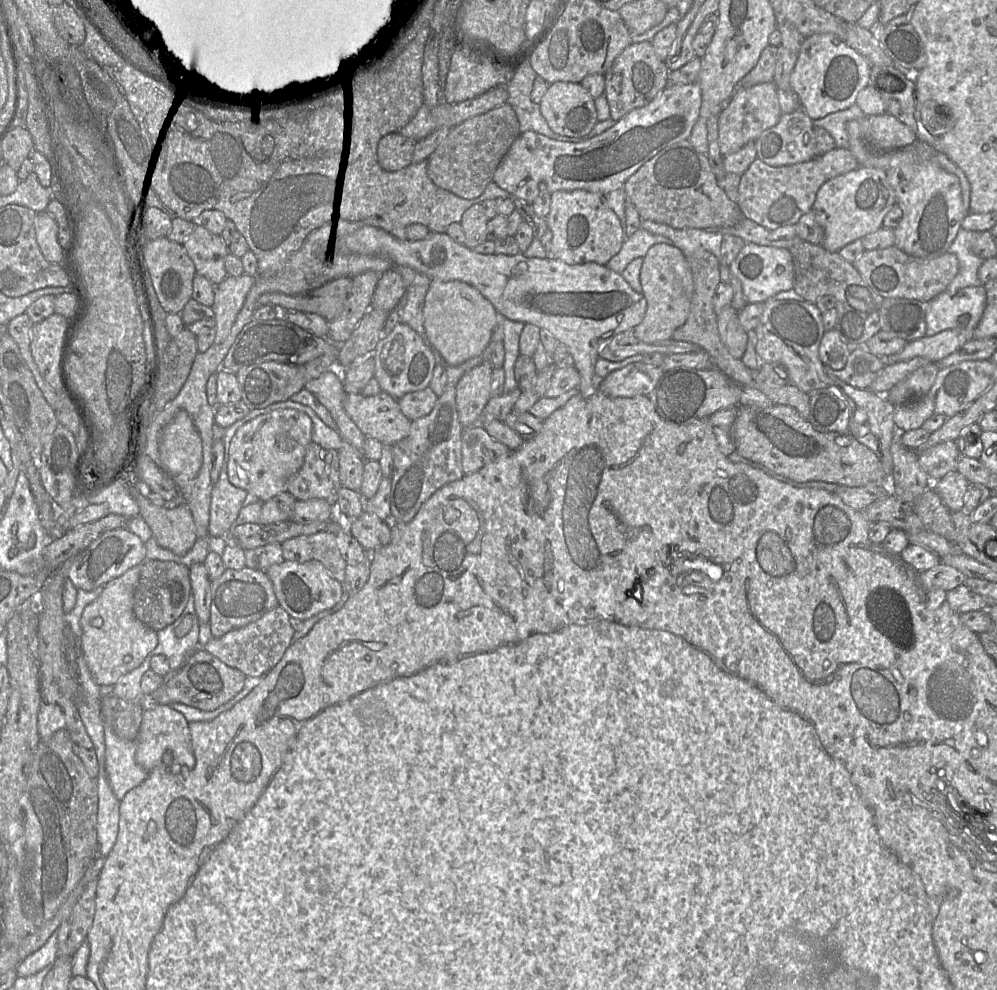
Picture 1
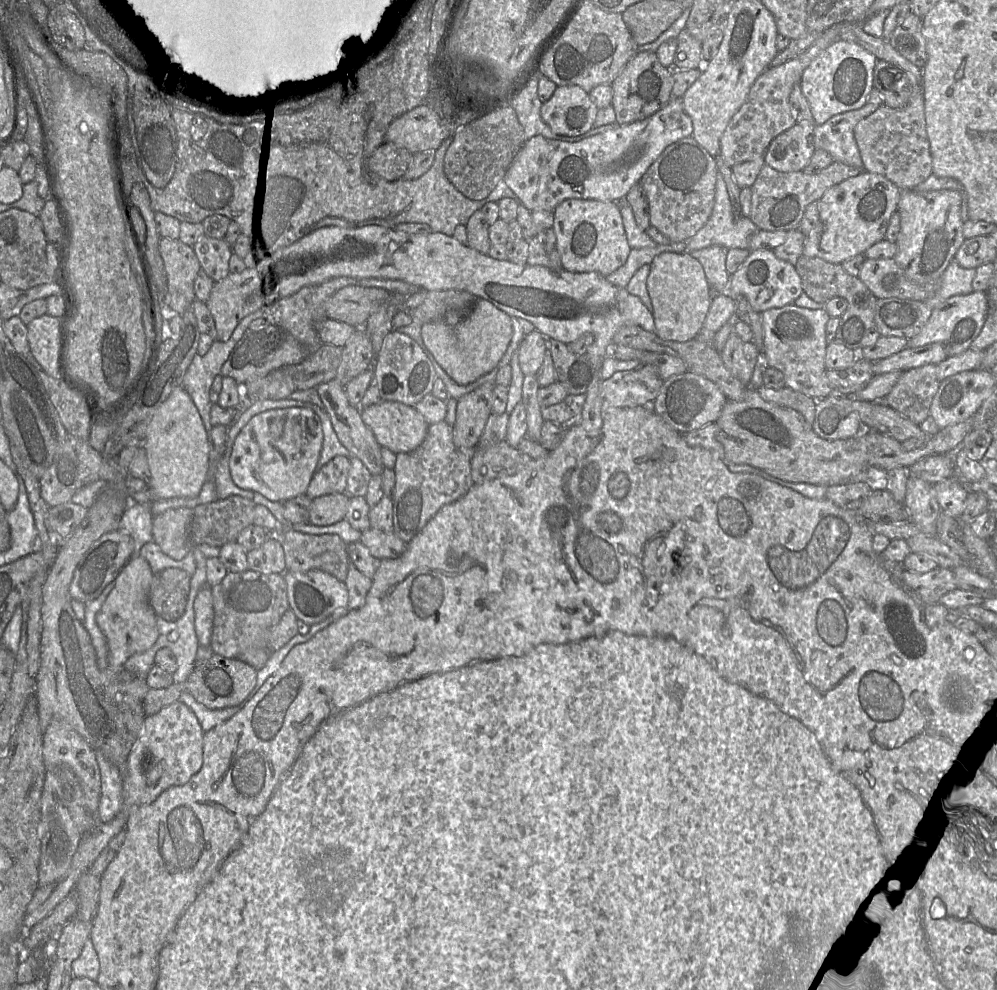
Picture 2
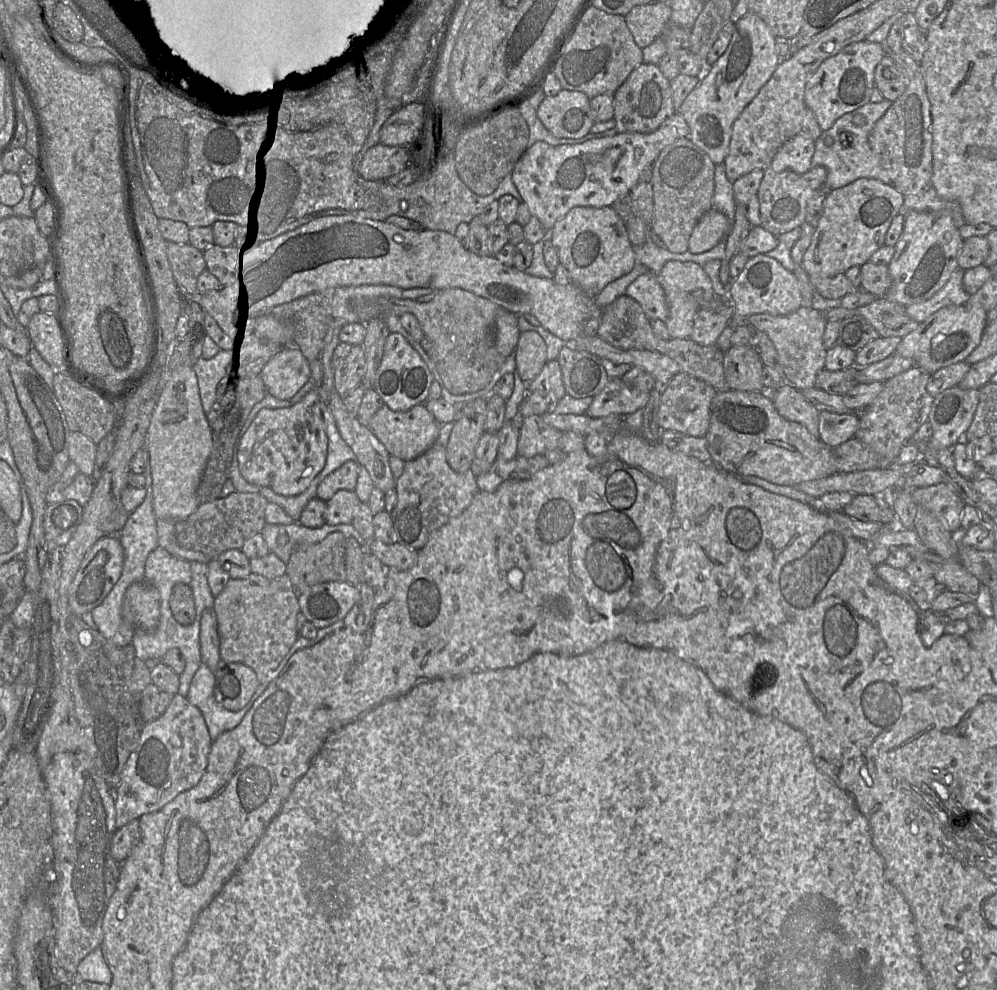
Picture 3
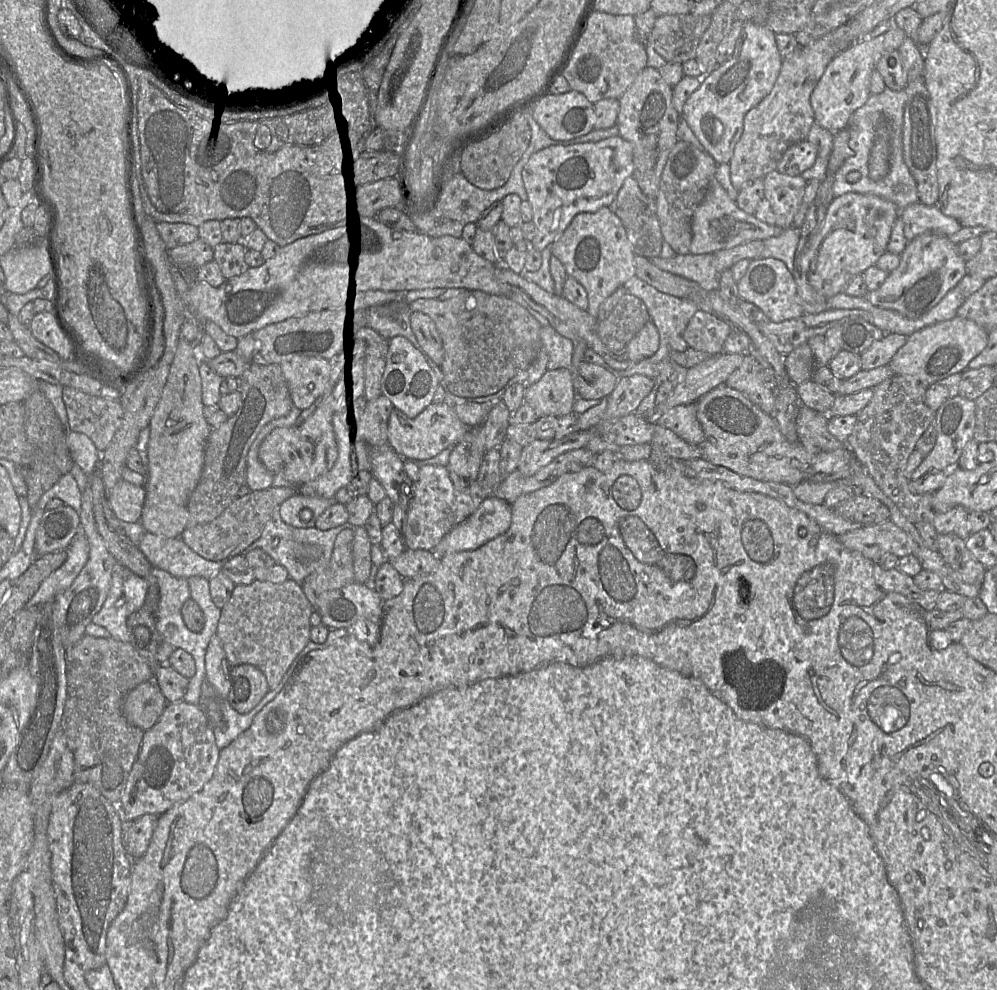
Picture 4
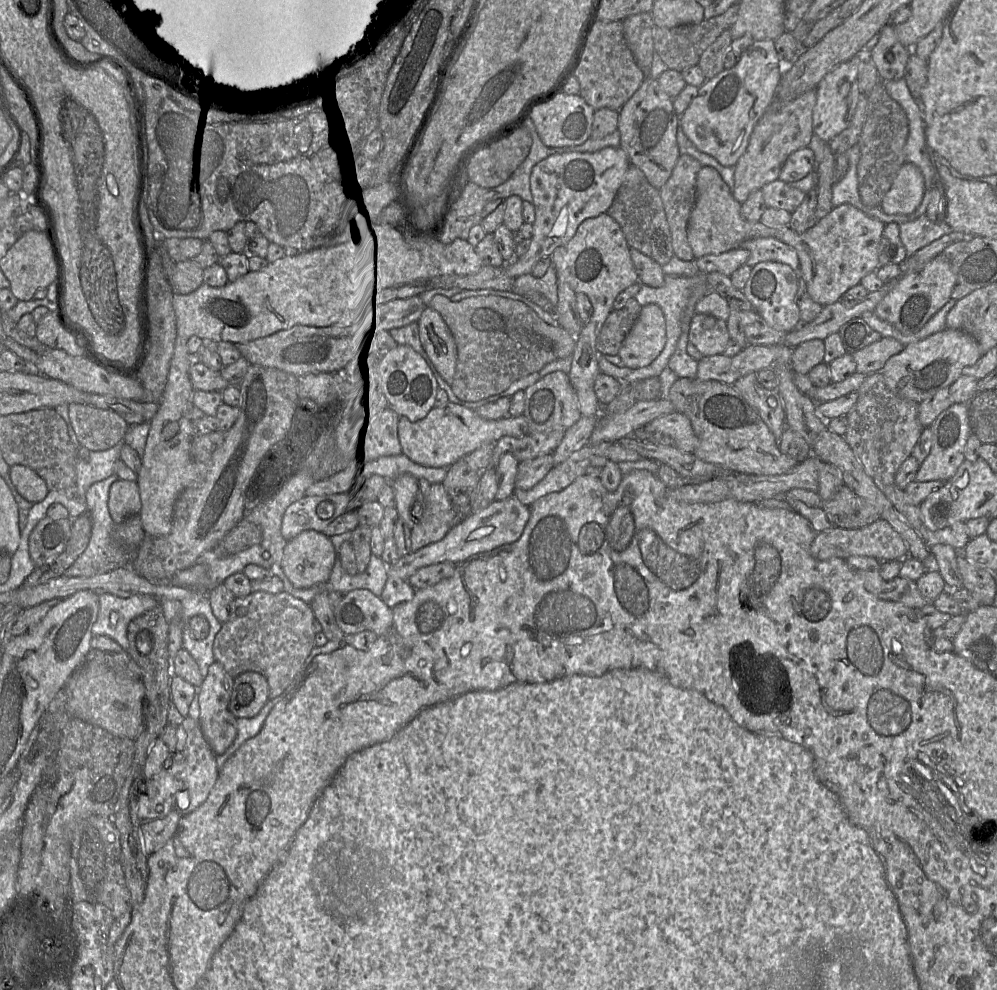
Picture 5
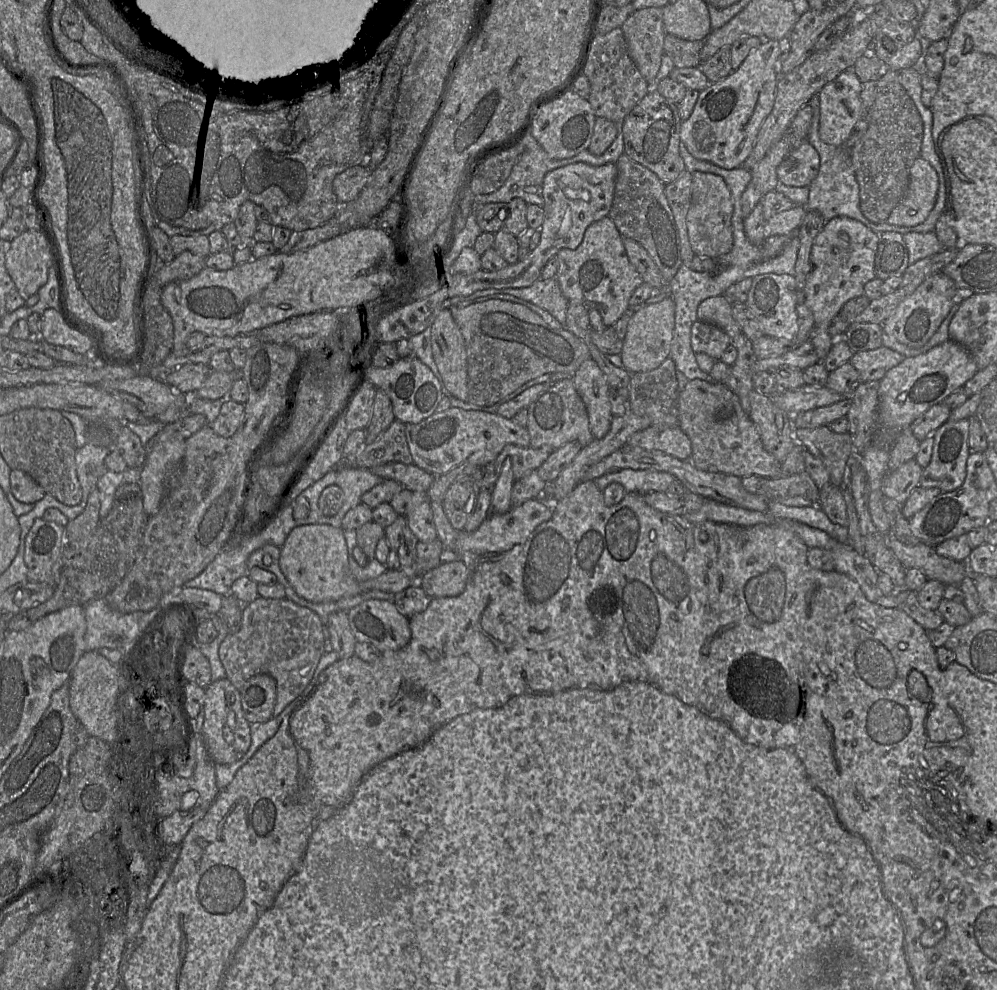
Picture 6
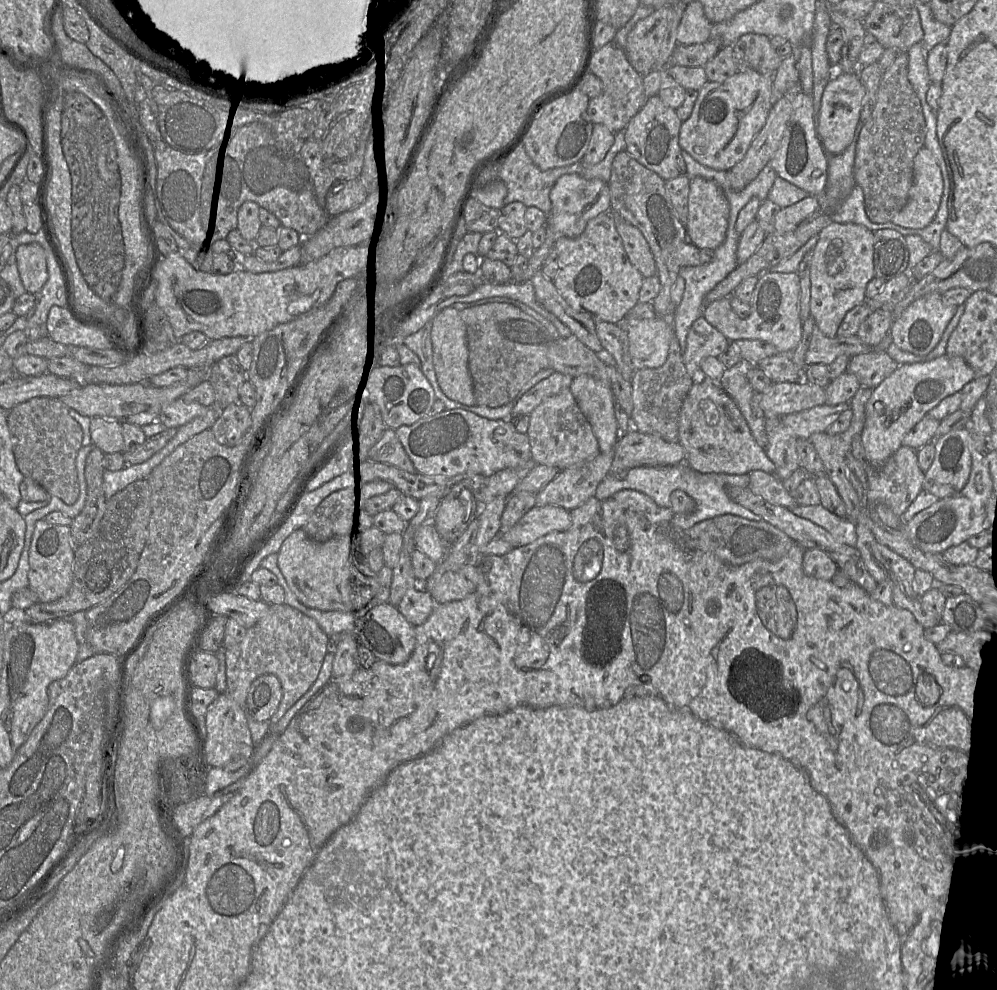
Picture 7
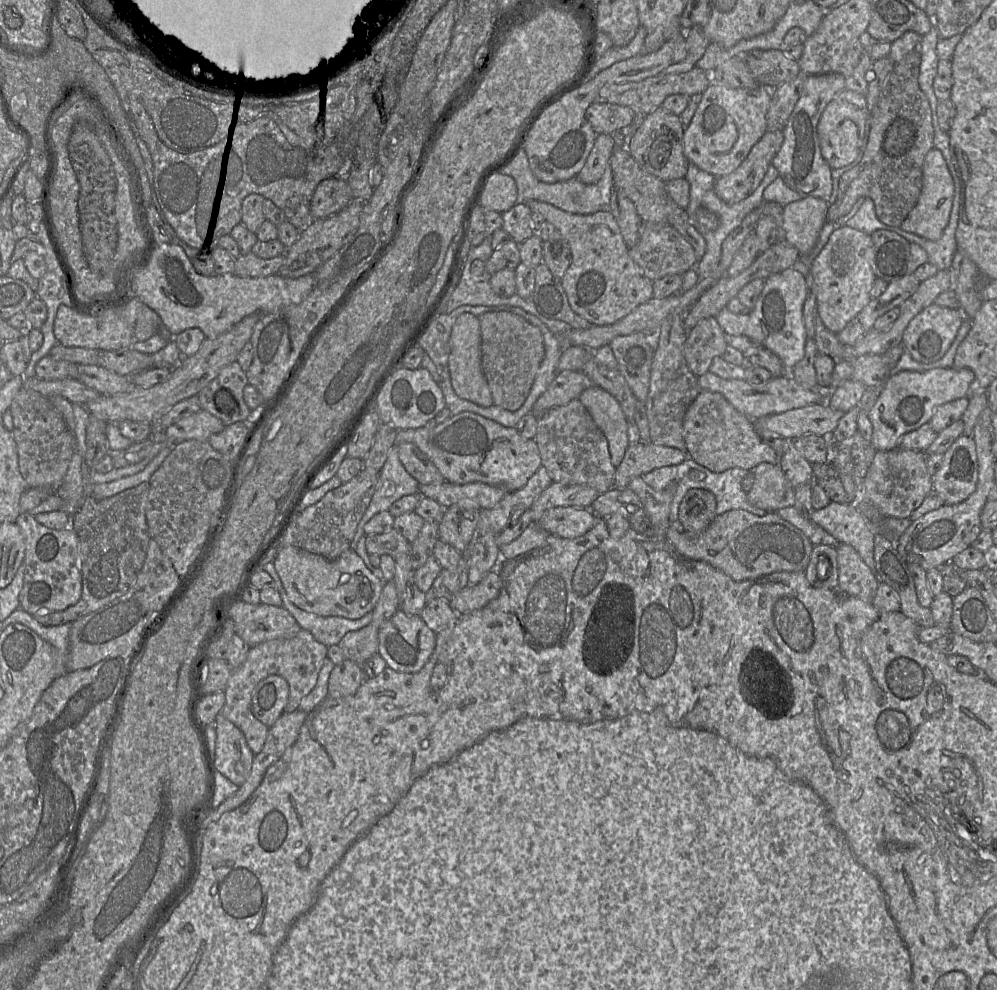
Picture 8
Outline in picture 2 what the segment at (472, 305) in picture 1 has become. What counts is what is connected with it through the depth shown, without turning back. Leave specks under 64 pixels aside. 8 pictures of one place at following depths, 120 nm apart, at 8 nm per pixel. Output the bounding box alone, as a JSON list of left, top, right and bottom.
[421,299,512,384]

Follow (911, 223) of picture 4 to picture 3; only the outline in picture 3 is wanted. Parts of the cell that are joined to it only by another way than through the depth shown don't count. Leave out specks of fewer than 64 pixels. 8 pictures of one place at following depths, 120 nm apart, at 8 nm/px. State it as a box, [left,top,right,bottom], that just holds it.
[899,186,966,229]

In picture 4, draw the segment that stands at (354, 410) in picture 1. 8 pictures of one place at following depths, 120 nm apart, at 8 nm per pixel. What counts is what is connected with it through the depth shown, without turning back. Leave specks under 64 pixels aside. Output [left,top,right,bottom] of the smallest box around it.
[388,402,470,460]

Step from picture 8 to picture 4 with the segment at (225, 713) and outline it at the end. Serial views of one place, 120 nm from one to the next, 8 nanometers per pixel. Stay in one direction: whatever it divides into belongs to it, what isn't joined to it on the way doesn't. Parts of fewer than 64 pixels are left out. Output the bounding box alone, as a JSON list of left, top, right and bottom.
[216,578,314,689]

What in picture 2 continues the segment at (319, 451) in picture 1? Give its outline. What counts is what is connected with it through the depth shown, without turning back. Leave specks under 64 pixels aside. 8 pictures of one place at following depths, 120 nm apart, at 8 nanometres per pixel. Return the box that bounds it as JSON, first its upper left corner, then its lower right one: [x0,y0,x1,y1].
[305,455,350,500]

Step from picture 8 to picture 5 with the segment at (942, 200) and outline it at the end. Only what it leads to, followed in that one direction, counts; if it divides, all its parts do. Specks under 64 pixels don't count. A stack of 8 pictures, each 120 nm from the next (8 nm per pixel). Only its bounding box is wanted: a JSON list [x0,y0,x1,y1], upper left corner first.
[881,162,925,214]

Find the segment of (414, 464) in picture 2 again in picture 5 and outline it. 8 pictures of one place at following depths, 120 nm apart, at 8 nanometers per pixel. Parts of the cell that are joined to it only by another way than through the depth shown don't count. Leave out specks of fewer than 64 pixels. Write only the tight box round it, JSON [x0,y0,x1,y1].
[411,484,459,550]

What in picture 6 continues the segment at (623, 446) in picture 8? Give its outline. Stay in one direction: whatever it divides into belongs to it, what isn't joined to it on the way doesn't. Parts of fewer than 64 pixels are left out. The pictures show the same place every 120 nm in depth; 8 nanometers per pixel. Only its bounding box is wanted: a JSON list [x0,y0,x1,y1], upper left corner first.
[571,358,613,440]

